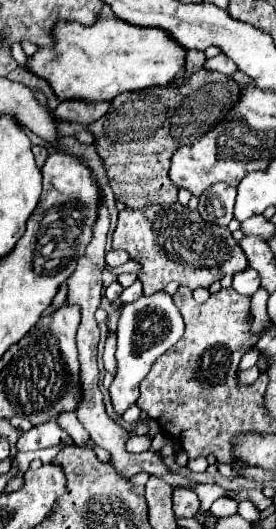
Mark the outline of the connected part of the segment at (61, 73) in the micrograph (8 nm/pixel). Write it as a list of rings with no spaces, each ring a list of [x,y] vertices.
[[[97,19],[95,25],[85,27],[79,23],[59,23],[53,31],[55,45],[37,49],[33,57],[27,59],[27,69],[35,75],[47,79],[55,95],[65,99],[85,99],[85,101],[111,101],[125,91],[141,91],[149,87],[169,87],[179,71],[183,71],[187,61],[187,49],[177,45],[177,41],[161,27],[137,27],[123,19]]]

